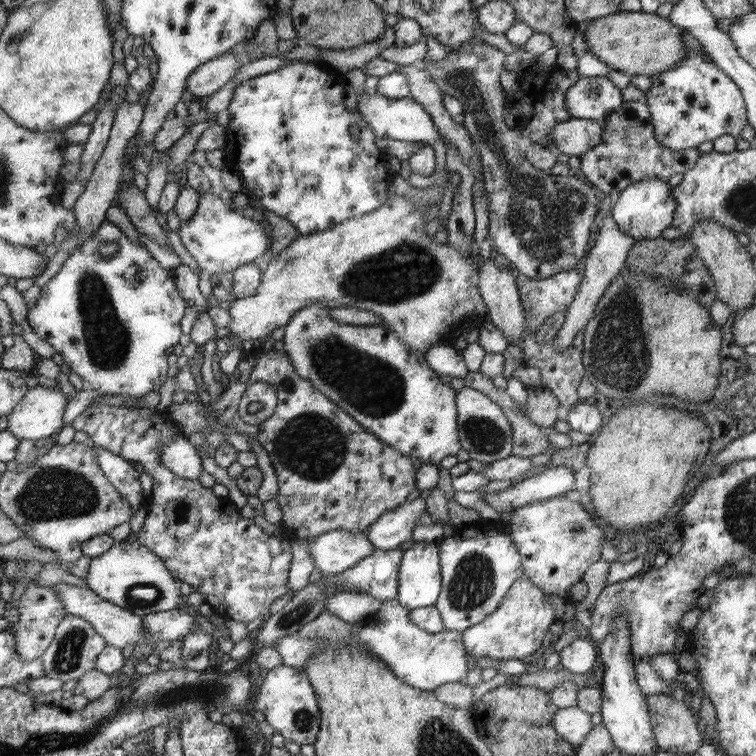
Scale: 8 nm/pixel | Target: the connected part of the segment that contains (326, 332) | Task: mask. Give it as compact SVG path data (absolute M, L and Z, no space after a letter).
M309 304L307 307L301 308L282 328L284 336L281 339L284 342L283 350L290 357L292 364L295 365L295 371L303 377L304 380L310 380L320 392L325 393L332 401L335 401L344 412L351 413L355 420L363 426L364 429L375 433L381 441L391 445L398 452L404 453L404 456L414 456L420 458L423 463L437 464L444 460L447 456L454 456L456 452L460 452L459 441L459 424L458 424L458 404L456 402L457 392L450 387L450 384L444 384L440 380L439 372L435 372L430 365L427 364L426 356L418 356L404 340L397 335L397 332L391 328L384 328L382 325L353 325L341 323L331 315L332 309L323 304Z

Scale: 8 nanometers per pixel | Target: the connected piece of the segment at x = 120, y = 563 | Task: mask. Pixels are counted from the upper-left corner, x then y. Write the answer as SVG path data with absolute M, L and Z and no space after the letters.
M137 541L117 542L108 552L91 558L85 580L88 588L104 600L142 616L146 613L180 608L180 604L183 605L182 610L191 610L186 604L188 591L186 584L176 580L170 569L164 566L164 561L160 560L160 557L156 556L151 549L138 544Z

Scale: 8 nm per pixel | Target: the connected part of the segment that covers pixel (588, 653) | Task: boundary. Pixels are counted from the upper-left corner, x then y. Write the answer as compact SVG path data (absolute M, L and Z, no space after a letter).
M576 638L566 646L560 654L560 664L564 670L574 674L592 672L596 666L596 657L599 655L597 647L590 638Z

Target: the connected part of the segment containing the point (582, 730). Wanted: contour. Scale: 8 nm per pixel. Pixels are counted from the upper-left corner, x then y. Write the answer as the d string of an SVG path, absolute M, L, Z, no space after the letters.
M576 706L559 709L554 716L556 732L568 744L577 747L588 736L588 732L592 730L592 727L594 727L592 721L590 721L590 715Z

